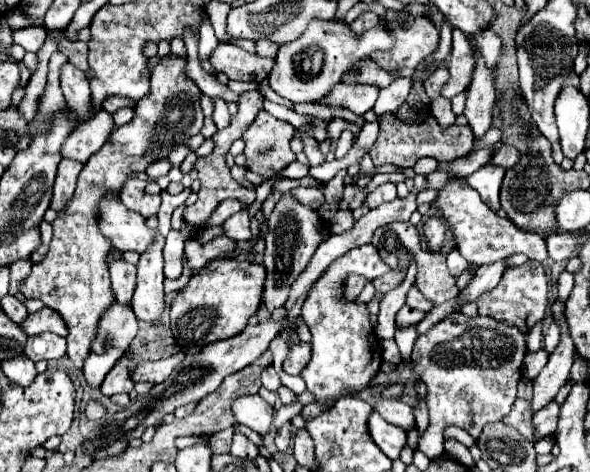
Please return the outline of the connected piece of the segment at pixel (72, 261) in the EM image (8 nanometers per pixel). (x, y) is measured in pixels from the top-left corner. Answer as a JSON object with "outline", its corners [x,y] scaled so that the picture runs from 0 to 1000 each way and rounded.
{"outline":[[[283,114],[269,123],[256,153],[256,191],[229,225],[229,246],[219,263],[198,267],[185,297],[161,322],[141,352],[127,411],[110,432],[110,445],[86,470],[90,504],[76,547],[53,564],[53,581],[36,593],[32,619],[42,631],[63,631],[76,648],[97,657],[114,695],[114,754],[131,784],[141,780],[144,758],[154,746],[154,729],[164,716],[168,682],[195,640],[188,610],[185,564],[178,555],[188,513],[168,487],[168,436],[185,411],[205,424],[205,398],[215,381],[225,381],[232,364],[246,364],[253,347],[283,335],[293,309],[314,305],[324,288],[344,271],[344,233],[337,208],[344,203],[334,178],[314,161],[317,123]]]}

